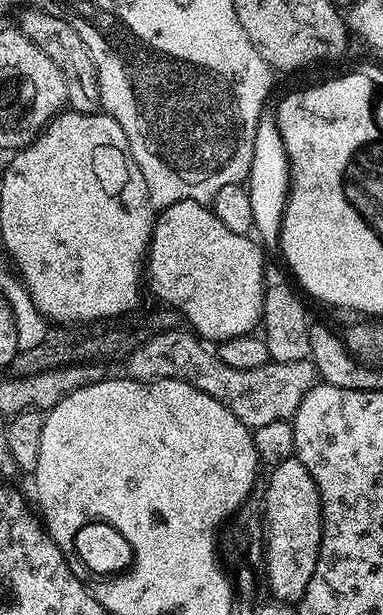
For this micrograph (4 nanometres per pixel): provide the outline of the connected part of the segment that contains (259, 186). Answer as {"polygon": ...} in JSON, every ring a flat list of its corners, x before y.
{"polygon":[[270,106,265,107,260,116,258,133,255,134,254,140,254,159,251,162,251,172,248,175,246,187,250,194,255,233,267,251,277,251,280,230,284,223,285,206,288,204,288,194,291,189,291,172,285,143,282,142,281,130,276,120,276,111]]}

